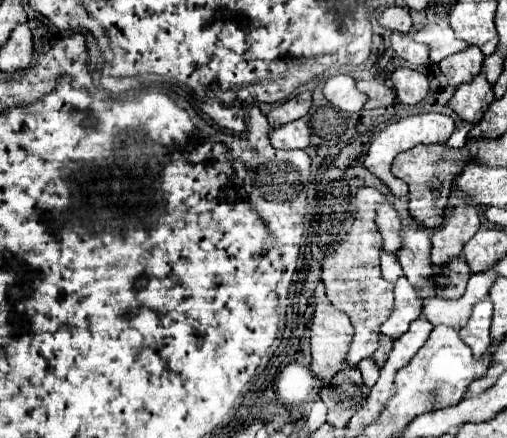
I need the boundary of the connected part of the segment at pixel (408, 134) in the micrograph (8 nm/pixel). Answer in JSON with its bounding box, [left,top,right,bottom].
[365,114,455,196]

